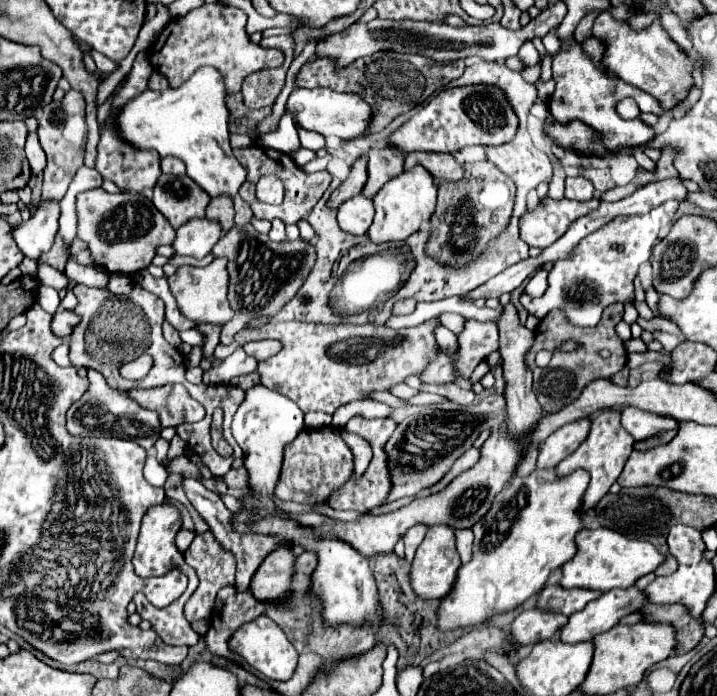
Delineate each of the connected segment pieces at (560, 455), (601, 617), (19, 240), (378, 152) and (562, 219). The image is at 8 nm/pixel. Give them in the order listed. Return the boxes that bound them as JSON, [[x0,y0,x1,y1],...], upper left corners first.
[[536,418,590,470],[558,586,646,644],[14,200,60,260],[362,148,404,198],[520,196,600,248]]

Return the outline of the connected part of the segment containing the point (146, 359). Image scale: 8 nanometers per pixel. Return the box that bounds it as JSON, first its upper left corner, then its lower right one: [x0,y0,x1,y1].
[120,354,154,380]

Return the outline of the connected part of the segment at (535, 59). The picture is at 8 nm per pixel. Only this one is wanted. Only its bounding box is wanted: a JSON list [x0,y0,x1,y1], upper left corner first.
[518,40,540,66]

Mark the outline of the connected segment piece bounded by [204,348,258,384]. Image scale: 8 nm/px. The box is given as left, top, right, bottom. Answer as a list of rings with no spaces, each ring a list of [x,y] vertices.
[[[238,348],[232,356],[228,356],[218,368],[210,368],[204,372],[204,384],[228,384],[230,378],[252,374],[258,368],[258,360],[252,356],[246,356],[242,348]]]

